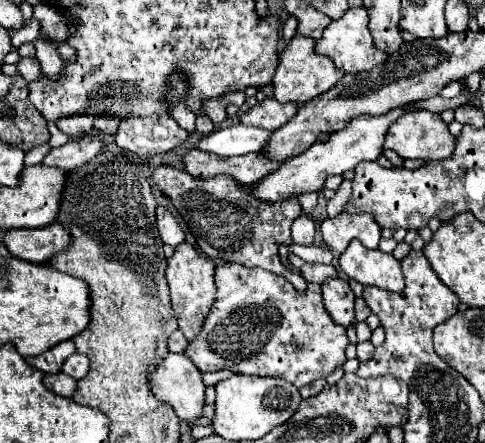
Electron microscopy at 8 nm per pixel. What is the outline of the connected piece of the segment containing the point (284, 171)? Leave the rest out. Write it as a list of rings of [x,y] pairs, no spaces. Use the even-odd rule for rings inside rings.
[[[398,106],[394,110],[390,110],[384,116],[356,116],[356,120],[352,120],[346,128],[342,128],[340,132],[334,132],[330,136],[330,140],[326,142],[316,142],[312,144],[306,152],[286,160],[276,172],[264,176],[256,190],[254,196],[258,200],[264,202],[280,202],[290,198],[290,194],[298,196],[302,192],[312,192],[312,190],[320,190],[326,182],[328,176],[334,174],[342,174],[346,170],[354,170],[356,164],[364,162],[364,160],[378,160],[378,156],[382,154],[382,146],[384,146],[384,136],[388,134],[388,128],[408,110],[414,110],[410,106]]]

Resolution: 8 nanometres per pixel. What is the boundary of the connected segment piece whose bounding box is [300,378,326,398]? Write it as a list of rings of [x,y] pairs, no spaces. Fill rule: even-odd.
[[[320,378],[320,380],[316,380],[316,382],[308,384],[308,386],[302,386],[300,394],[302,394],[302,398],[310,398],[310,396],[316,396],[324,386],[326,386],[326,380]]]

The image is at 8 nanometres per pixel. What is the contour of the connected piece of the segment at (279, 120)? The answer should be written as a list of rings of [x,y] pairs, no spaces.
[[[266,98],[256,106],[252,106],[246,114],[242,114],[240,120],[242,124],[248,124],[248,126],[278,130],[298,112],[298,108],[300,104],[280,104],[278,100]]]

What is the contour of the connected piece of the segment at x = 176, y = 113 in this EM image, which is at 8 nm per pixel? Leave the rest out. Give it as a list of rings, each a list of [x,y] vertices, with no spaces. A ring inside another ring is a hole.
[[[174,104],[172,106],[172,110],[170,110],[170,114],[172,114],[172,118],[186,130],[186,132],[196,132],[196,126],[194,126],[194,122],[196,122],[196,116],[188,110],[188,108],[184,108],[182,104]]]

